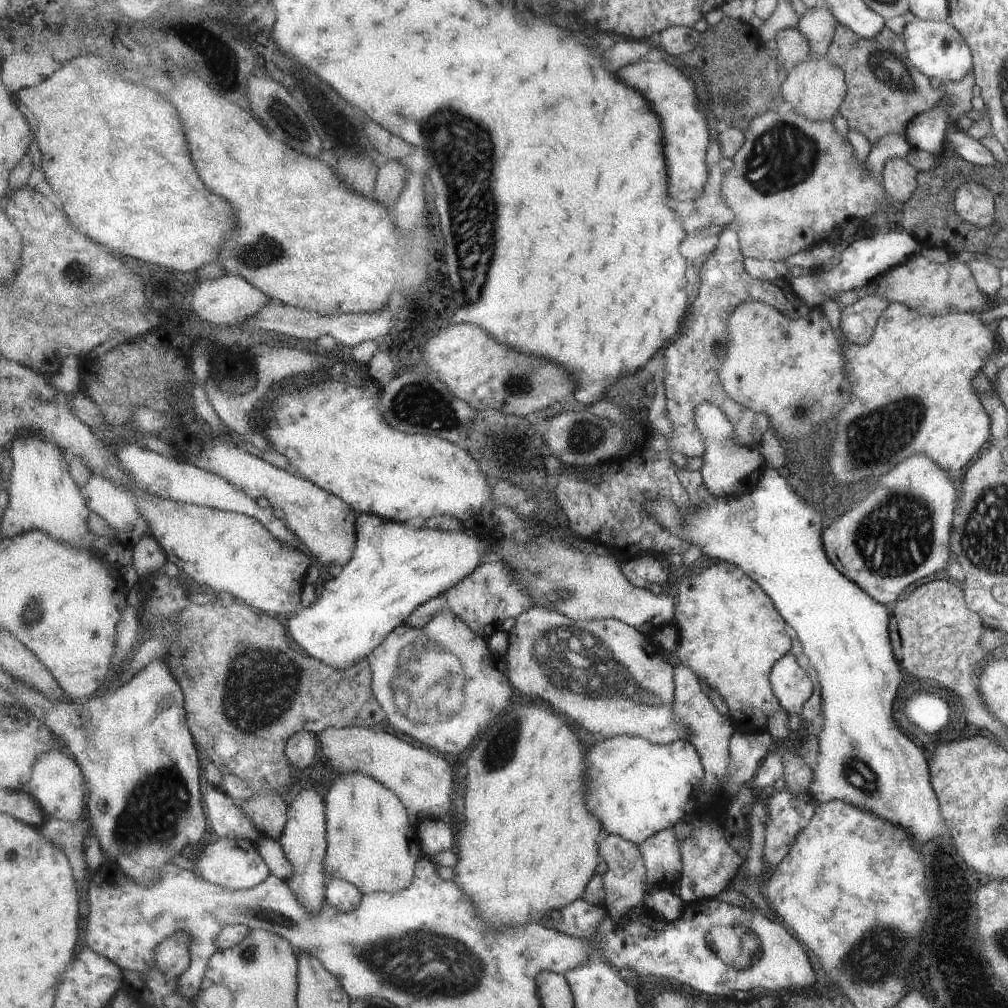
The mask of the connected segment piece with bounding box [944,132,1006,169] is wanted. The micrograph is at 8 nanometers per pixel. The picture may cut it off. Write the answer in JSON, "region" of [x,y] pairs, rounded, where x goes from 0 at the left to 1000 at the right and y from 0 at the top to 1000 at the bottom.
{"region":[[[940,131],[938,135],[937,146],[942,146],[948,154],[957,161],[972,166],[998,167],[986,158],[982,149],[979,149],[969,138],[954,131]]]}

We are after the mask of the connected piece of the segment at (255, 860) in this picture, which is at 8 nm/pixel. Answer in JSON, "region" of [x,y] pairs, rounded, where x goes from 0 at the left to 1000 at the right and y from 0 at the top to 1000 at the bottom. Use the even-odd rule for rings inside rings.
{"region":[[[220,830],[214,837],[206,838],[191,856],[193,861],[190,865],[197,871],[230,884],[254,882],[271,869],[254,835],[247,832]]]}

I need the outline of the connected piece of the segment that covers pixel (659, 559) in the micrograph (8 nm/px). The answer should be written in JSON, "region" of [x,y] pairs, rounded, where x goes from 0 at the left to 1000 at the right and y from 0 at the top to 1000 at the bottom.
{"region":[[[636,549],[625,557],[619,557],[618,567],[630,581],[644,584],[649,579],[659,582],[665,575],[661,554],[648,549]]]}

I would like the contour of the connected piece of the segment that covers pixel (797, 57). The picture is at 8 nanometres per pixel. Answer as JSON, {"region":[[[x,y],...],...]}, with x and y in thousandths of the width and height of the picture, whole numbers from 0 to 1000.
{"region":[[[791,27],[774,30],[769,40],[772,43],[769,54],[778,66],[778,72],[783,71],[790,63],[799,61],[804,54],[803,42],[800,36],[795,35]]]}

